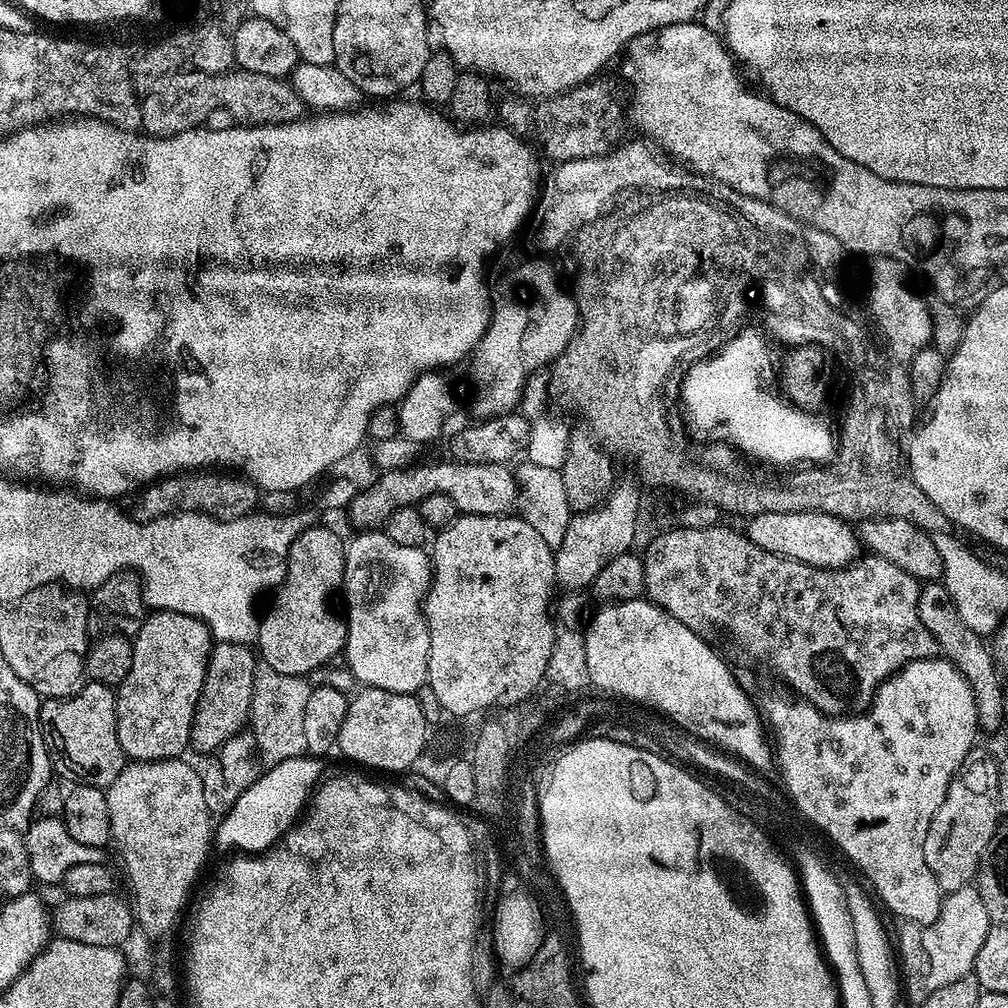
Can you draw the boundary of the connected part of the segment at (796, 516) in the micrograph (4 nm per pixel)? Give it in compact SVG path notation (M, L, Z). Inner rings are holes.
M810 511L794 513L759 513L747 521L746 535L754 546L762 546L775 556L797 560L815 568L848 566L861 555L862 541L857 529L830 513Z

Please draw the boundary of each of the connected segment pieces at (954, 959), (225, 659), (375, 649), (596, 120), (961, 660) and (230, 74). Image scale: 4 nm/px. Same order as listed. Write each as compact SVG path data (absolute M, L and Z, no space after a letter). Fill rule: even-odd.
M969 886L943 897L940 913L933 924L904 922L899 926L898 956L902 961L902 980L906 985L907 999L919 1006L934 994L934 990L969 975L975 969L978 950L982 950L982 942L986 942L986 934L993 922L986 914L980 891Z
M234 642L213 643L212 653L208 655L206 678L190 726L188 742L191 751L215 754L228 740L244 730L248 716L252 713L254 678L257 671L258 660L249 645Z
M360 530L355 533L357 536L353 540L347 541L344 549L344 583L342 585L342 597L344 604L348 607L346 611L346 623L348 633L344 643L343 659L348 659L348 668L352 671L352 676L357 680L357 685L366 688L377 688L378 690L390 690L391 692L406 692L415 694L419 687L428 683L428 659L430 658L430 634L428 633L428 623L424 617L424 598L428 594L428 588L432 584L432 561L429 553L424 548L414 546L398 546L382 530Z
M593 78L587 84L566 89L551 98L537 99L537 104L531 104L533 101L528 98L504 100L500 104L503 127L537 145L540 143L552 162L602 156L621 139L616 123L620 115L626 112L625 105L624 108L620 105L620 96L615 86L604 79Z
M940 582L921 583L918 594L918 618L922 618L922 626L926 626L930 634L934 634L936 647L942 653L943 659L950 661L970 686L974 694L979 727L983 731L984 728L988 732L998 731L1000 723L1004 720L1004 692L1000 689L1001 673L998 671L998 661L993 649L984 645L985 637L974 633L962 622L951 602L950 594Z
M229 70L196 76L196 96L192 96L192 108L170 116L172 124L168 124L168 114L160 114L160 116L166 116L166 118L154 118L154 114L148 114L147 124L150 125L154 136L173 136L191 128L201 127L207 121L204 119L215 108L225 108L236 119L233 121L244 126L282 124L286 120L299 120L306 112L303 98L295 92L287 79L271 76L270 74Z

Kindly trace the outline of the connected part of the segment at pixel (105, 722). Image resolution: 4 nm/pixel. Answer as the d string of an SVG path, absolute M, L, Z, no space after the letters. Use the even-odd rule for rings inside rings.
M85 683L80 692L64 699L45 699L40 705L40 729L52 760L52 770L57 777L65 776L76 784L89 784L95 788L108 789L124 769L126 757L118 742L116 729L116 693L109 685Z

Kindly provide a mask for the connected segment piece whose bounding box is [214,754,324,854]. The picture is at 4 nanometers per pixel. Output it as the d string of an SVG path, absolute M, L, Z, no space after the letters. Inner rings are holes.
M310 754L284 759L262 778L255 780L235 804L221 817L214 830L214 842L219 850L258 854L267 851L299 819L317 782L321 779L324 762Z

